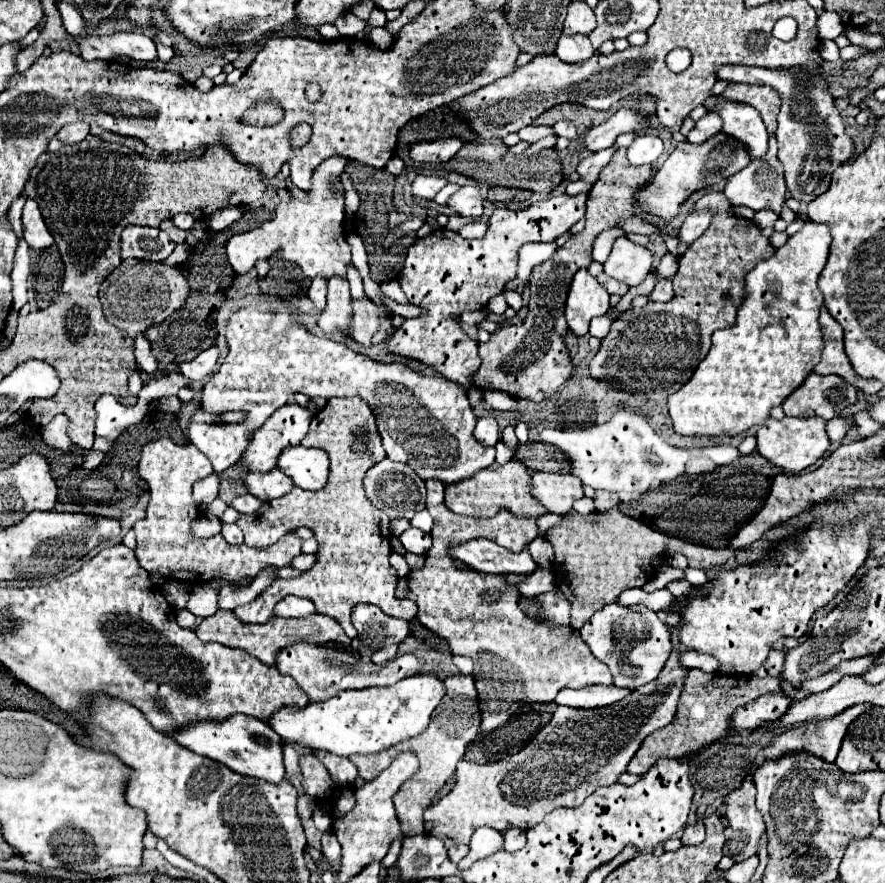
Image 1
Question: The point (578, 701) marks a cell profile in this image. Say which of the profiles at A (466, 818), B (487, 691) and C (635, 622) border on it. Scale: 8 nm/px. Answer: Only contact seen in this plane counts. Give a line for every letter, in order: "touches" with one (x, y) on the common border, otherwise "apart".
A: touches (594, 707)
B: touches (581, 687)
C: touches (622, 687)

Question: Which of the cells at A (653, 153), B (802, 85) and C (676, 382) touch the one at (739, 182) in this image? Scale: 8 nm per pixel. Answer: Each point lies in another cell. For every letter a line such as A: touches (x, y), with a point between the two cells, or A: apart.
A: apart
B: touches (782, 165)
C: touches (727, 199)

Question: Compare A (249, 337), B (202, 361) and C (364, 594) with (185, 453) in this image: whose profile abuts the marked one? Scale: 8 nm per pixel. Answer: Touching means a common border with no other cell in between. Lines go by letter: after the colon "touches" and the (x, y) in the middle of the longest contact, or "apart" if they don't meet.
A: touches (202, 454)
B: apart
C: touches (269, 545)

